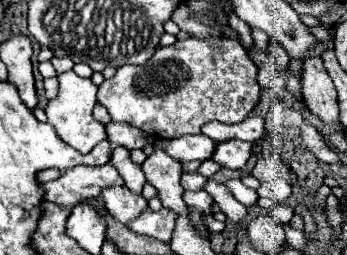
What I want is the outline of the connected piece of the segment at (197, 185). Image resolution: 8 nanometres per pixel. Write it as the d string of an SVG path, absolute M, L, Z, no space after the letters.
M182 172L182 186L184 190L202 190L206 184L206 178L198 172Z

